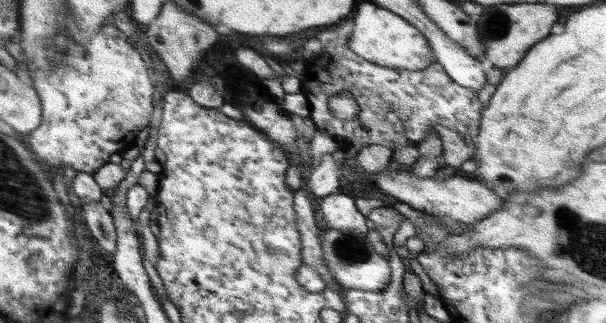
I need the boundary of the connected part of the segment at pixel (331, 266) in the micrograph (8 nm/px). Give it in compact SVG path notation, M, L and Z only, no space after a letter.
M329 229L326 237L323 235L322 238L323 260L338 285L346 289L366 291L382 291L387 287L394 269L385 257L374 251L374 246L368 241L366 234L353 229Z

